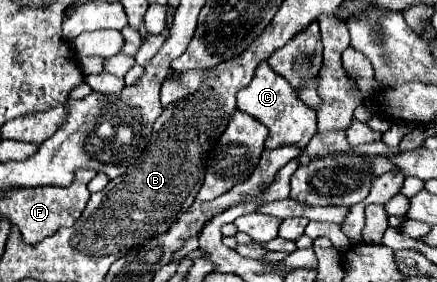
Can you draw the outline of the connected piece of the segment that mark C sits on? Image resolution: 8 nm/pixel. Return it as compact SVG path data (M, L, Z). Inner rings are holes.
M259 63L253 81L237 93L237 107L241 111L249 113L251 117L259 119L269 129L265 149L277 149L277 147L283 147L283 145L295 145L299 149L305 149L307 143L311 141L311 137L317 131L315 111L305 107L297 99L291 83L285 77L271 71L271 67L267 63Z

